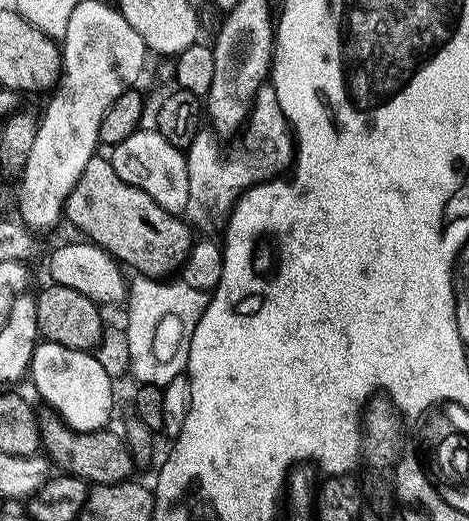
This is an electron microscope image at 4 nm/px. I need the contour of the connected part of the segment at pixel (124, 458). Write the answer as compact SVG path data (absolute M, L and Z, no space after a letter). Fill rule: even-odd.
M46 413L41 416L42 446L45 454L50 454L50 459L67 476L74 476L83 484L94 487L107 487L108 485L120 485L129 483L135 478L136 464L133 453L127 440L120 434L113 435L113 430L94 431L90 435L81 435L79 431L73 431L66 423L63 423L57 415Z

